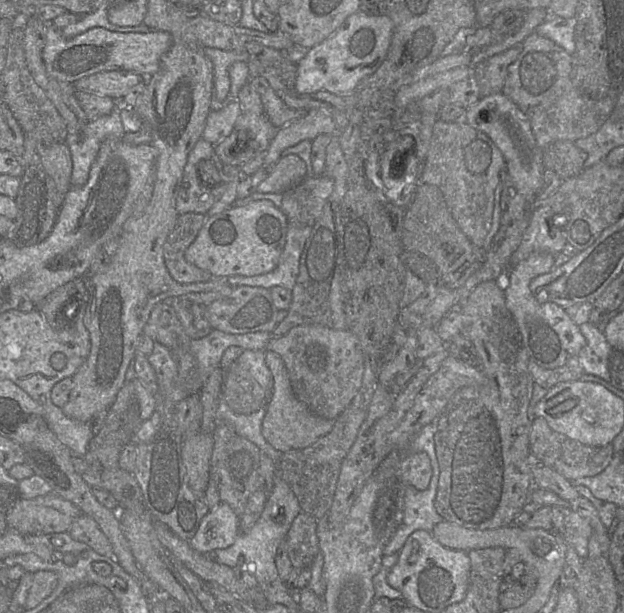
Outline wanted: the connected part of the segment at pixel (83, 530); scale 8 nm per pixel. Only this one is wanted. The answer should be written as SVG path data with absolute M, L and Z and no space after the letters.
M82 513L73 521L68 532L73 539L87 544L98 554L114 558L109 539L92 517Z

